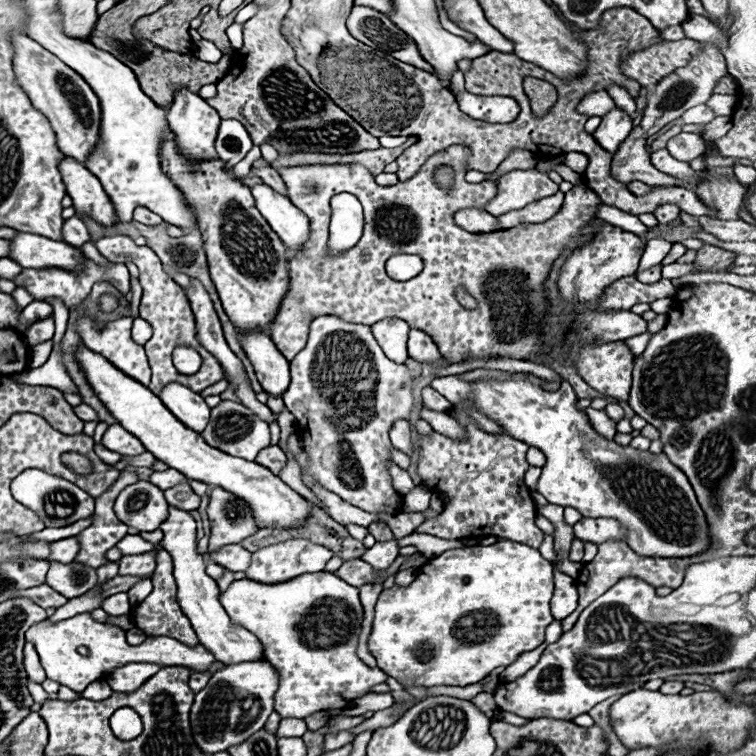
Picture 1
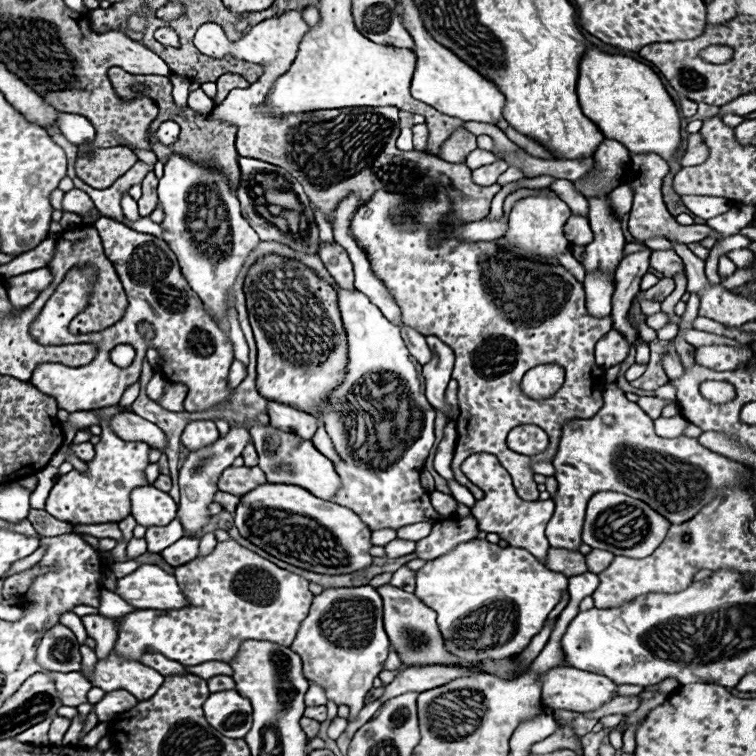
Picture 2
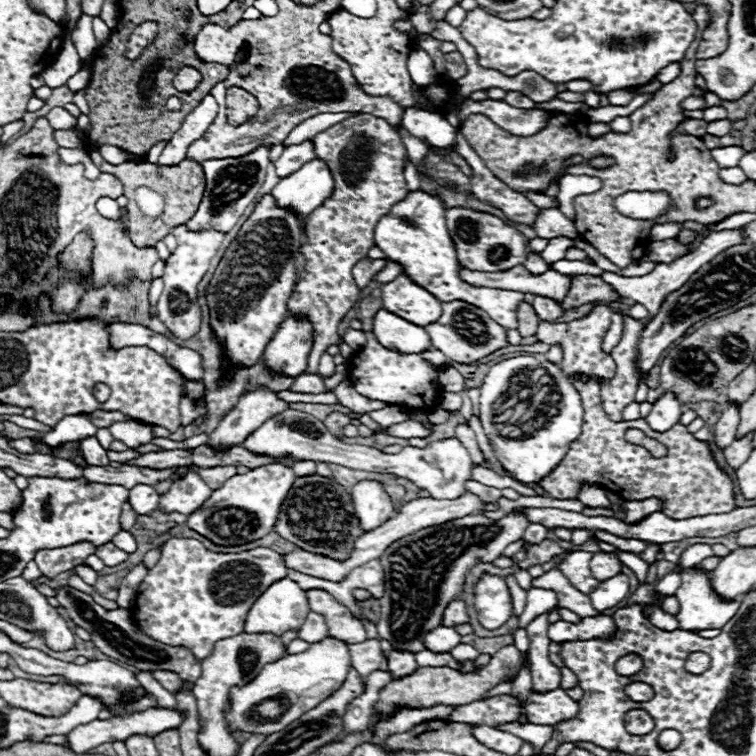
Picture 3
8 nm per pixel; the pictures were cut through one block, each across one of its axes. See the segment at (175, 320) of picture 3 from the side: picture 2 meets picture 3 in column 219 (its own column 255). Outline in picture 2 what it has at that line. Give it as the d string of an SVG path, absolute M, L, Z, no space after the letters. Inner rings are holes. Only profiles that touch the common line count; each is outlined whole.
M170 156L164 164L164 176L158 184L158 198L166 212L162 220L162 238L178 256L180 268L192 290L200 296L204 306L228 328L228 300L234 296L232 286L242 270L244 260L260 244L258 234L242 218L236 194L232 194L226 178L214 170Z

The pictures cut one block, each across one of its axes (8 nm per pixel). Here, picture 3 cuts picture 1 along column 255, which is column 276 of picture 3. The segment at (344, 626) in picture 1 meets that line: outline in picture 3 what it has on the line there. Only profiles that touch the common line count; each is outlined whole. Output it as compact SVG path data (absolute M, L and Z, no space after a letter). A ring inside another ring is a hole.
M282 578L268 586L252 604L244 632L272 632L282 636L286 630L298 630L308 612L306 592L290 578Z

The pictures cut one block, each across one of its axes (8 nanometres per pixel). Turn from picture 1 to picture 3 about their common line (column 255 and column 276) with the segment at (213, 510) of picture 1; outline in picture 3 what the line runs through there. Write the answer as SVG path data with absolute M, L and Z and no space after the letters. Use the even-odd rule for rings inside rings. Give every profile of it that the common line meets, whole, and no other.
M318 474L300 476L294 480L294 486L290 488L288 496L280 506L274 532L310 554L320 554L340 562L344 562L352 554L354 542L360 538L360 534L364 534L364 530L360 528L360 520L354 512L348 488L332 478L324 478Z

